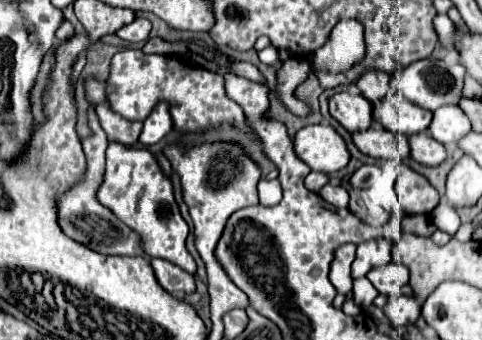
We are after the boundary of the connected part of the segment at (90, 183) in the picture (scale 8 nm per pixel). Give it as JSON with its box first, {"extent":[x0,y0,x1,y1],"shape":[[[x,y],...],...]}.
{"extent":[58,106,146,257],"shape":[[[93,106],[88,109],[88,125],[94,134],[81,139],[87,162],[86,179],[80,185],[76,185],[74,189],[70,189],[66,195],[62,195],[62,199],[58,201],[58,223],[68,237],[86,245],[92,251],[98,251],[104,255],[146,257],[140,235],[130,231],[130,227],[126,227],[126,223],[122,223],[112,211],[108,211],[108,207],[102,207],[102,203],[98,203],[98,187],[102,185],[108,138],[101,128]]]}

